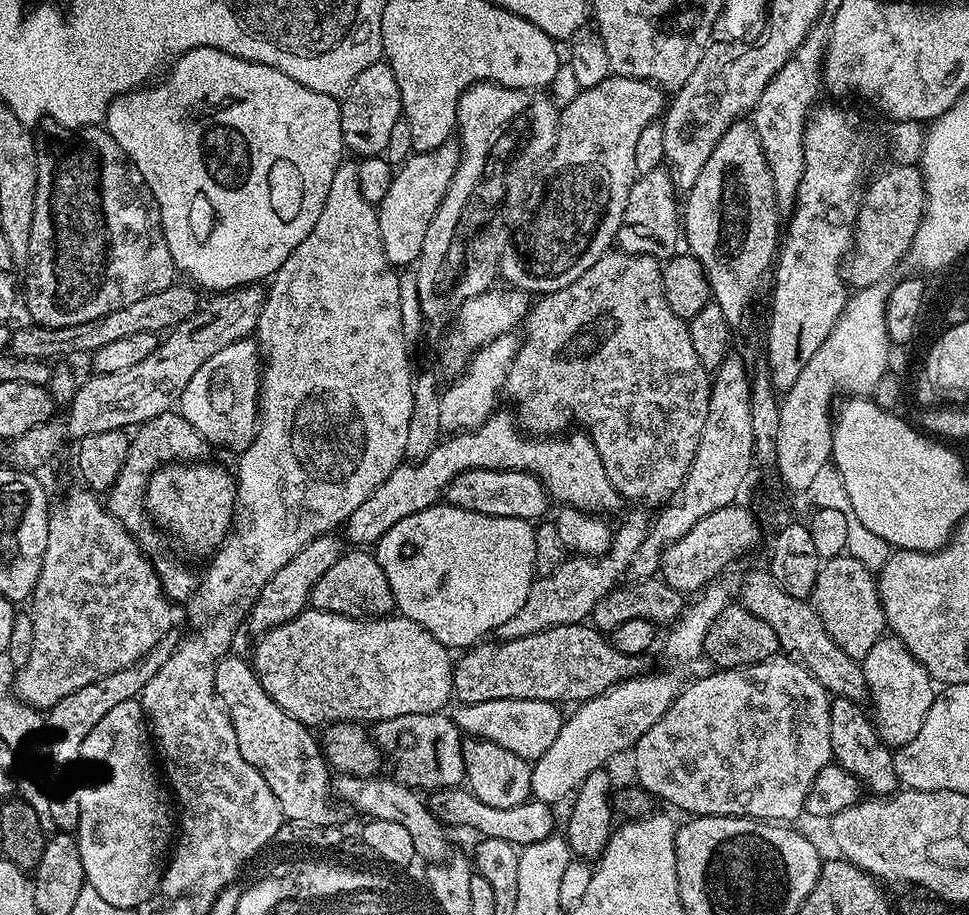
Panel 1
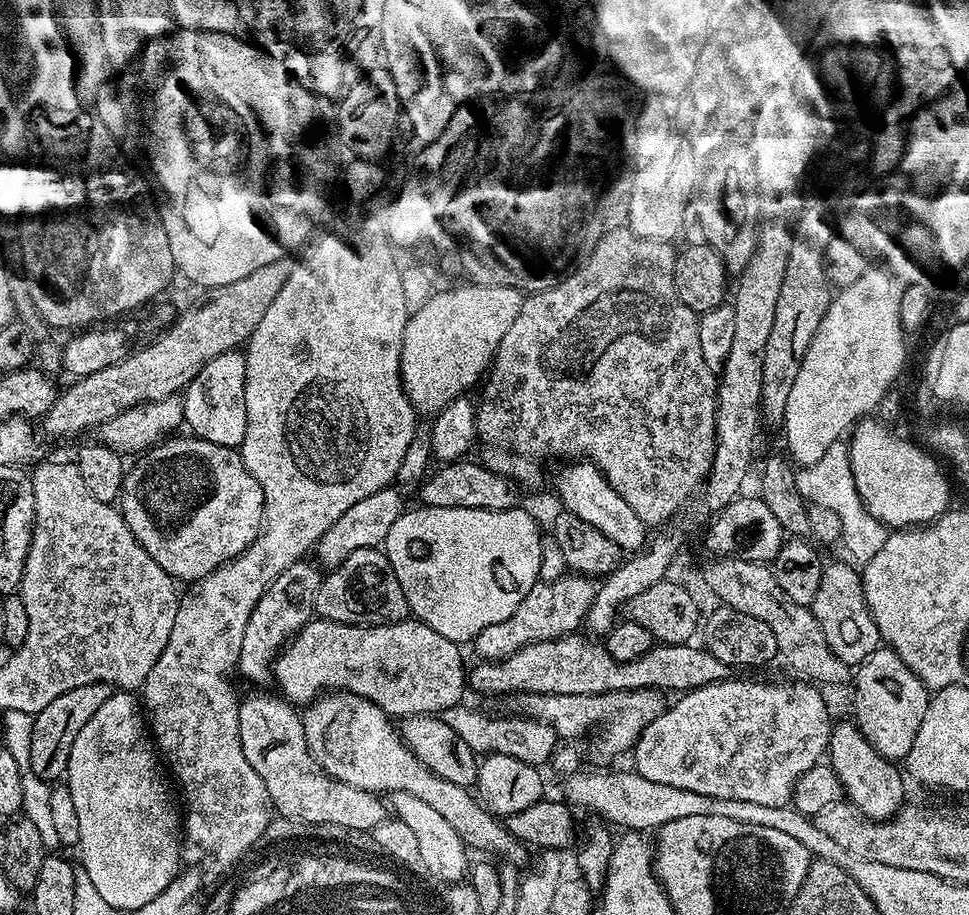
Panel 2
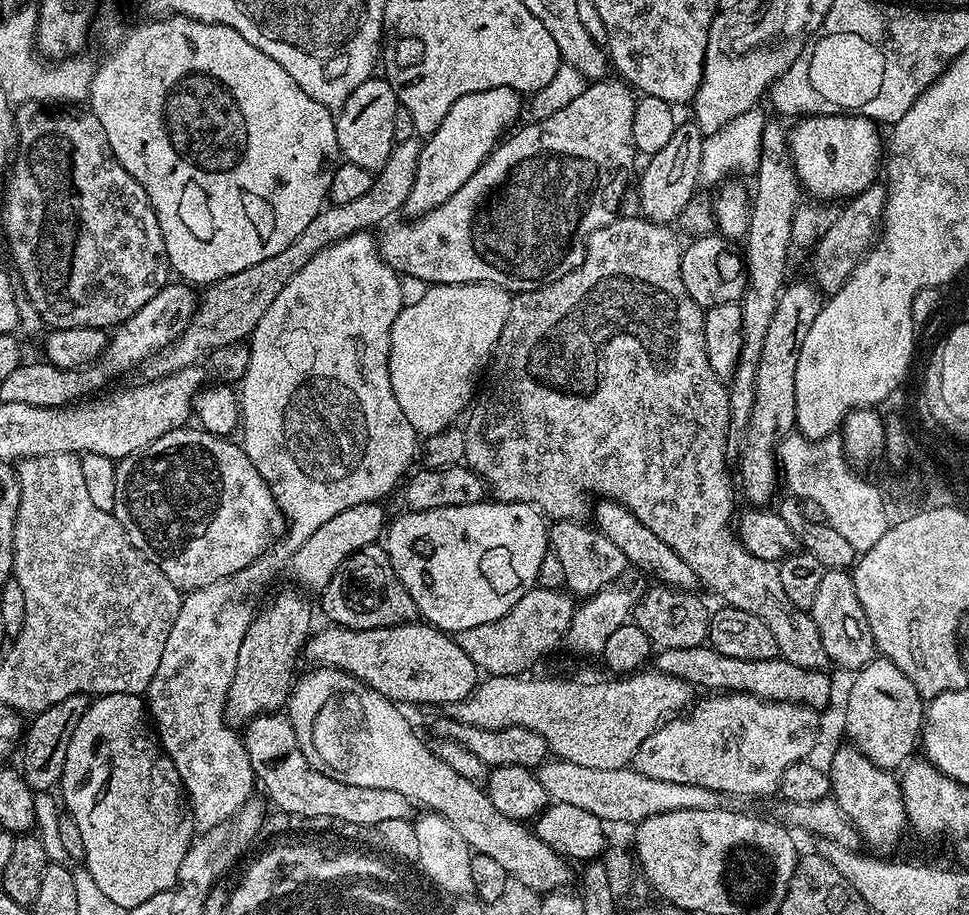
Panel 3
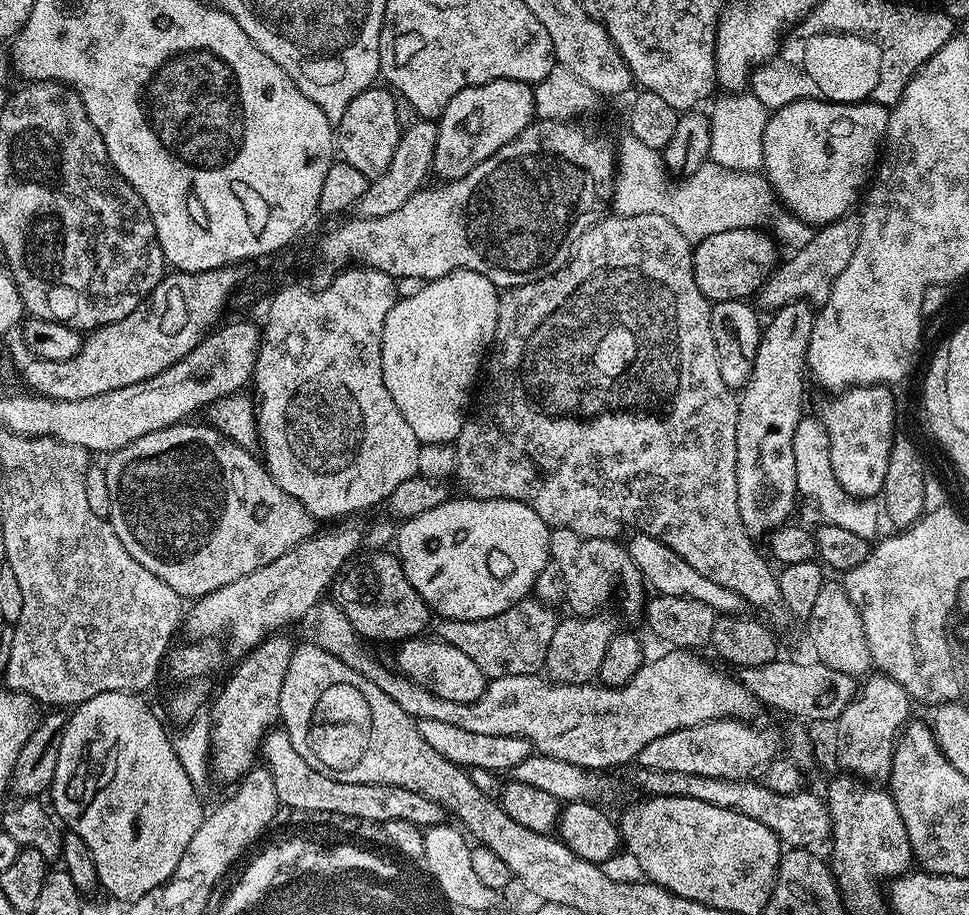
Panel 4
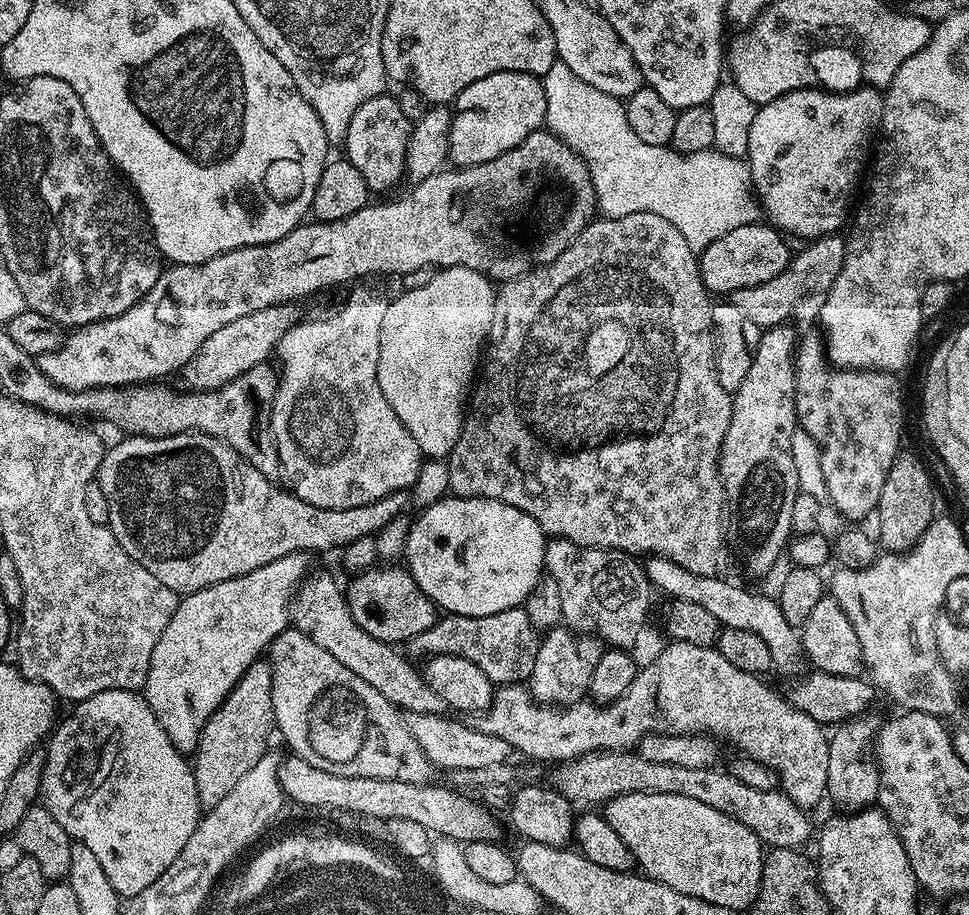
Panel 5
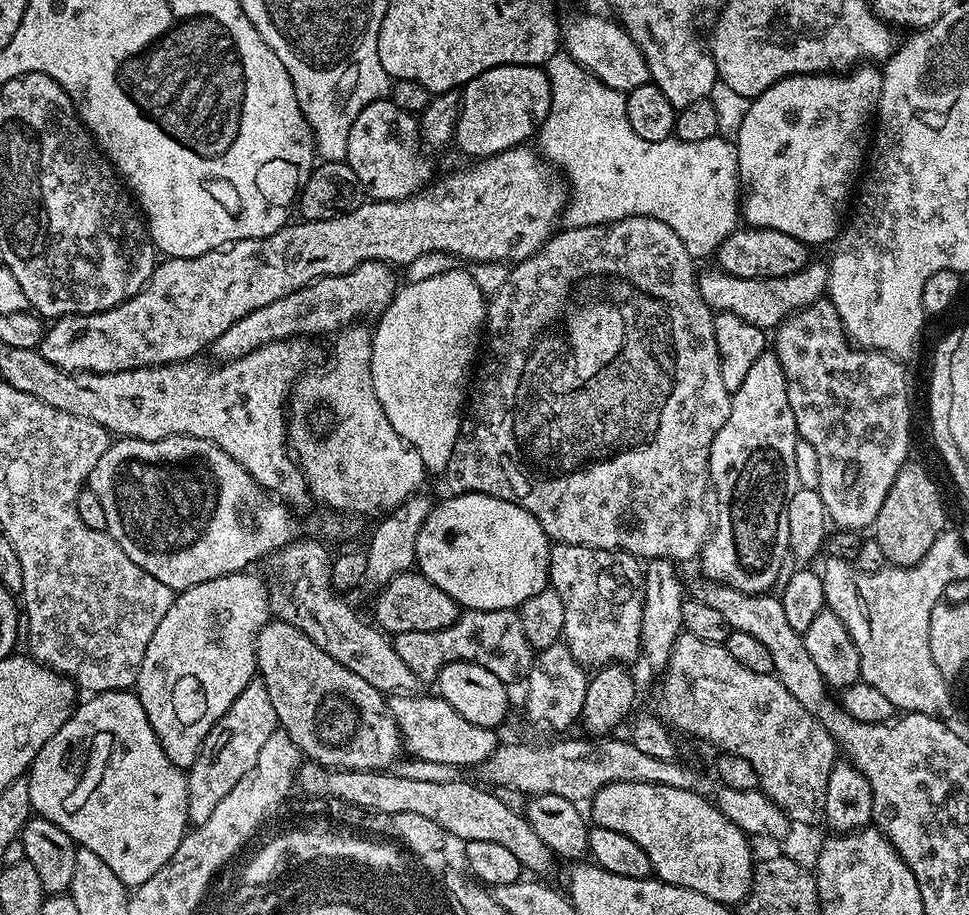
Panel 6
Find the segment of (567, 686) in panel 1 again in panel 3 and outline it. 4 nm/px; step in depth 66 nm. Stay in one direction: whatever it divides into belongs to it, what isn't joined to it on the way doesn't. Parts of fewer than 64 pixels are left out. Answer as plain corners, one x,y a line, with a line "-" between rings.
710,646
686,650
660,650
654,656
654,668
674,678
682,678
695,689
709,688
712,694
743,692
745,696
757,696
760,700
773,700
779,704
802,704
805,708
823,710
832,692
832,680
827,671
819,668
803,668
781,660
750,662
746,658
726,658

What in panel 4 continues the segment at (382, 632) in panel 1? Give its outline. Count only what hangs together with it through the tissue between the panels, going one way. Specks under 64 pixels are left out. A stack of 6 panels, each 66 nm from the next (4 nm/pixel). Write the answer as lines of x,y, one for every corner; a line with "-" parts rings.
413,638
405,640
396,652
396,664
401,676
410,678
418,686
438,694
438,698
446,698
450,702
474,702
482,698
486,678
478,666
474,666
474,658
466,658
462,650
450,646
445,640
431,638

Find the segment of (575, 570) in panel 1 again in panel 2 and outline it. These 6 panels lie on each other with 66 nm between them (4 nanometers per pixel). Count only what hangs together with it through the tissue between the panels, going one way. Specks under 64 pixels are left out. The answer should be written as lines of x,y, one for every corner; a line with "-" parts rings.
565,574
554,582
540,580
518,602
518,610
506,618
506,622
494,622
494,626
486,626
477,634
474,647
481,661
505,660
510,658
518,650
530,646
534,642
546,642
547,640
557,640
563,636
573,635
576,628
585,623
590,606
596,597
598,584
593,577
583,574

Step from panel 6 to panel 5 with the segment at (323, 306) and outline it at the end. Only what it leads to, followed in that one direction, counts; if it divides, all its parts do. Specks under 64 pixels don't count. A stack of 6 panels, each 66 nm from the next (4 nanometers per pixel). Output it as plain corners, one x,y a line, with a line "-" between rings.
291,303
275,304
266,310
254,310
254,314
246,314
246,318
237,318
222,330
210,334
202,346
198,346
198,354
186,362
182,370
185,389
193,392
209,392
215,388
226,386
234,378
238,378
258,364
265,363
273,355
276,343
290,330
298,319

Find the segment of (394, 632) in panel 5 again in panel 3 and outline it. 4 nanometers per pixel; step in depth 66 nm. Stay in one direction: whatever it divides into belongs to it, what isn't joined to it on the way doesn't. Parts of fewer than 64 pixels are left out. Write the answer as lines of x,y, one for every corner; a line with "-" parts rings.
380,542
362,546
362,550
350,554
350,558
338,566
334,578
330,578
324,591
319,593
318,608
332,619
329,621
333,625
350,628
353,632
411,624
418,616
414,598
410,598
398,574
394,574
388,551

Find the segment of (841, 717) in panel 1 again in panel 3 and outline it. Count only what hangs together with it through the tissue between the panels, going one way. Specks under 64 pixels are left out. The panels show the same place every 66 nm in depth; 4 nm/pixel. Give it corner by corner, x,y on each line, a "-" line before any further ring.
845,746
845,748
838,749
837,752
833,754
832,761
830,761
829,764
826,764
826,771
828,773
828,783
830,785
831,799
838,802
838,806
840,807
842,812
848,816
853,826
856,827
857,837
859,837
859,839
863,841
863,843
865,840
865,842
868,843
870,847
872,847
869,849
872,850
878,850
874,848
898,847
900,844
900,839
903,838
904,832
906,833
906,825
908,822
908,815
906,814
906,810
904,809
904,791
900,789
900,780
897,779
897,777
892,777
895,775
893,775
893,773
889,771
889,769
883,768
882,766
874,766
874,762
870,762
870,758
866,758
866,754
862,754
857,748
851,746

